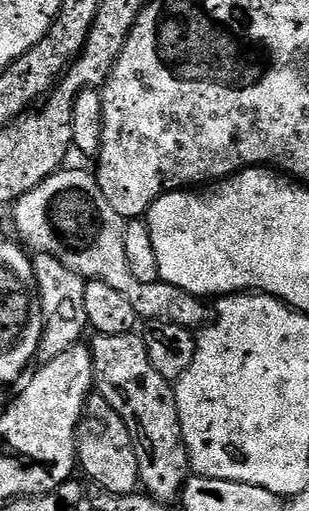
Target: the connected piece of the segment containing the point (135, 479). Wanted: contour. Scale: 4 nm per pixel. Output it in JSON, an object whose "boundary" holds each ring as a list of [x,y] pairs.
{"boundary":[[[97,393],[91,394],[89,401],[86,402],[86,408],[78,426],[78,462],[81,474],[83,471],[95,483],[95,488],[111,491],[117,495],[133,495],[139,490],[140,465],[136,461],[132,433],[128,433],[128,425],[124,425],[120,413],[116,413],[116,409],[112,409],[112,405],[108,405],[108,401],[104,401],[104,397]]]}

